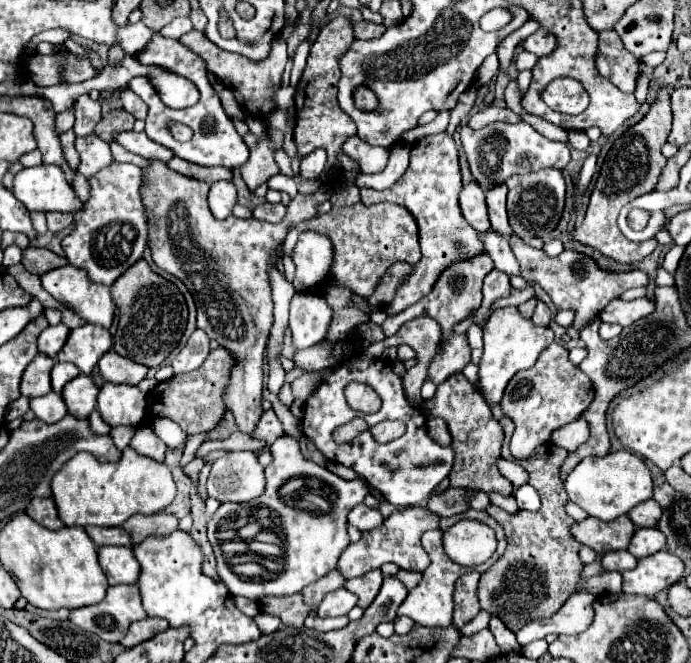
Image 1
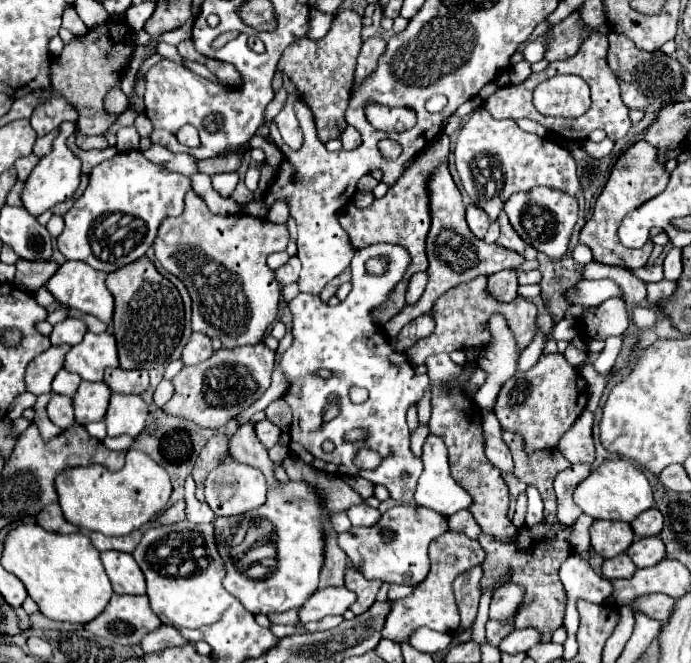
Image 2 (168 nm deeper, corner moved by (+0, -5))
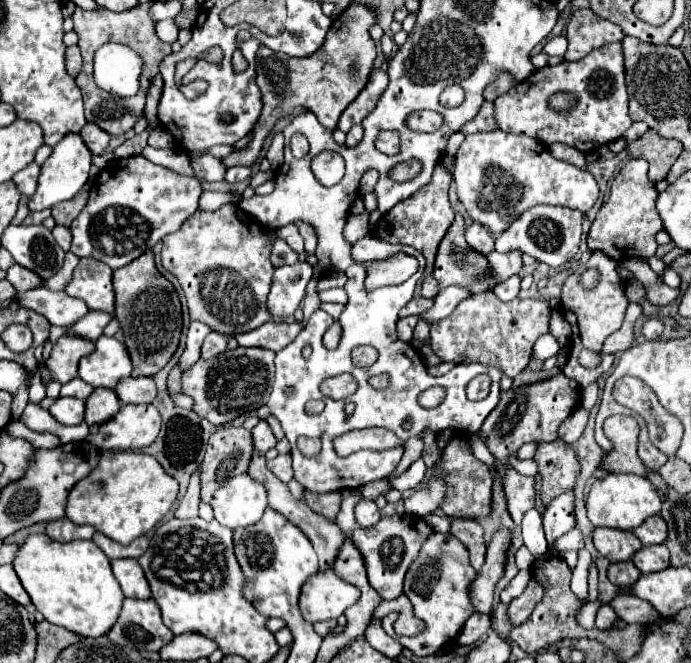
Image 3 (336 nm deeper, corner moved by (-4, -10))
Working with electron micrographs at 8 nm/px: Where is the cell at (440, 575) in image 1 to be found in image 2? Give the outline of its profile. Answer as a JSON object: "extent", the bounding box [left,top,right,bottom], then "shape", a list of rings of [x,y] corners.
{"extent":[382,531,486,643],"shape":[[[448,531],[440,537],[436,537],[430,543],[430,573],[428,573],[428,577],[414,587],[412,595],[392,601],[390,613],[386,615],[386,625],[382,629],[382,637],[404,643],[410,639],[410,633],[414,633],[414,629],[418,629],[418,627],[428,627],[428,629],[434,629],[440,633],[454,633],[458,627],[458,621],[460,621],[460,613],[458,613],[458,607],[454,601],[452,581],[460,573],[464,573],[476,565],[482,565],[484,555],[486,553],[480,547],[480,543],[472,541],[464,533]]]}

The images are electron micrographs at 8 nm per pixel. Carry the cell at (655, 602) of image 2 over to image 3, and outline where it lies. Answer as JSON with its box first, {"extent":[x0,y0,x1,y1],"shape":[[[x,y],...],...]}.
{"extent":[610,594,662,624],"shape":[[[618,594],[616,598],[610,600],[610,604],[616,610],[618,618],[622,618],[628,624],[632,624],[632,622],[646,624],[646,622],[654,622],[654,620],[662,618],[660,612],[654,606],[650,606],[650,602],[646,602],[642,598],[636,598],[636,596]]]}

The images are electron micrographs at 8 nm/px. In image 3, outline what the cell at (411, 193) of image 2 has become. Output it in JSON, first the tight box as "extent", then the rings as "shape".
{"extent":[372,164,454,349],"shape":[[[438,164],[438,166],[434,168],[434,172],[432,172],[432,180],[430,180],[426,186],[422,186],[418,192],[414,192],[410,198],[398,202],[390,212],[386,212],[386,214],[378,220],[376,228],[372,230],[374,236],[378,236],[378,238],[382,238],[382,240],[386,240],[386,242],[390,242],[390,244],[408,244],[408,246],[414,246],[416,250],[422,250],[422,254],[424,254],[426,266],[423,276],[416,286],[410,304],[404,306],[404,308],[400,310],[400,318],[410,316],[410,314],[418,314],[418,317],[420,317],[417,325],[419,326],[419,329],[417,329],[417,332],[414,332],[411,341],[412,346],[416,349],[421,349],[425,340],[429,338],[430,333],[430,325],[427,322],[422,322],[421,314],[426,310],[426,308],[430,308],[430,306],[434,304],[432,300],[422,298],[422,282],[426,277],[432,274],[432,268],[434,268],[434,256],[436,256],[438,244],[440,244],[442,236],[446,234],[450,222],[454,220],[454,210],[452,210],[452,206],[450,206],[450,198],[448,198],[450,182],[452,182],[450,172],[446,170],[444,164]]]}

